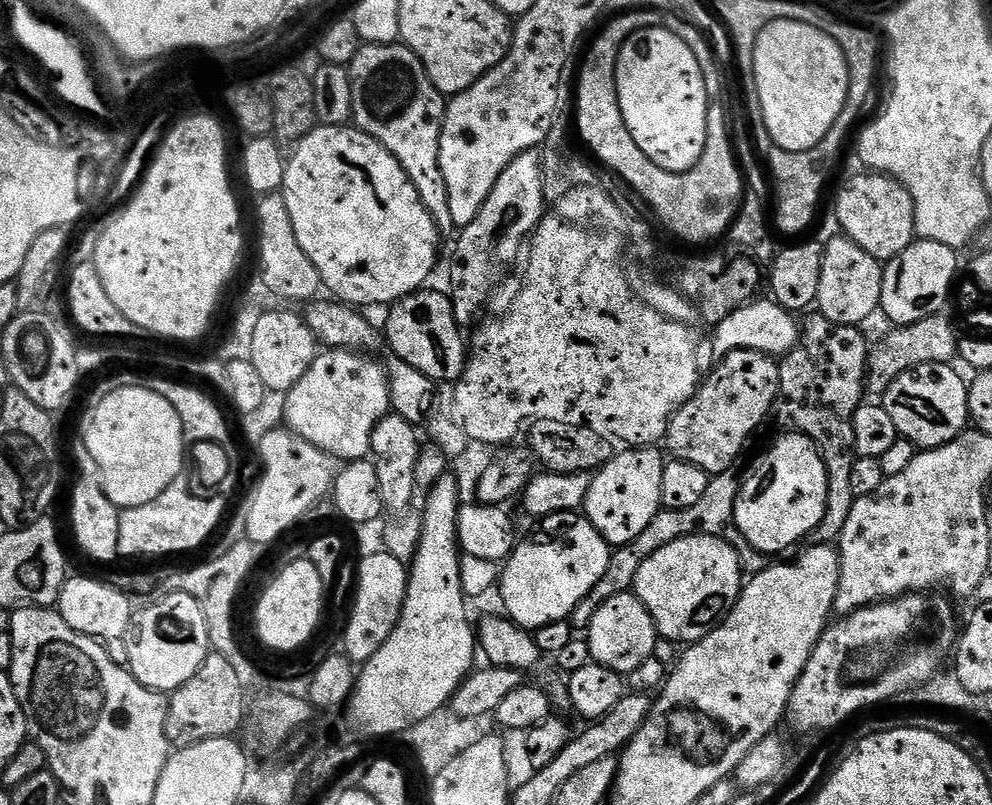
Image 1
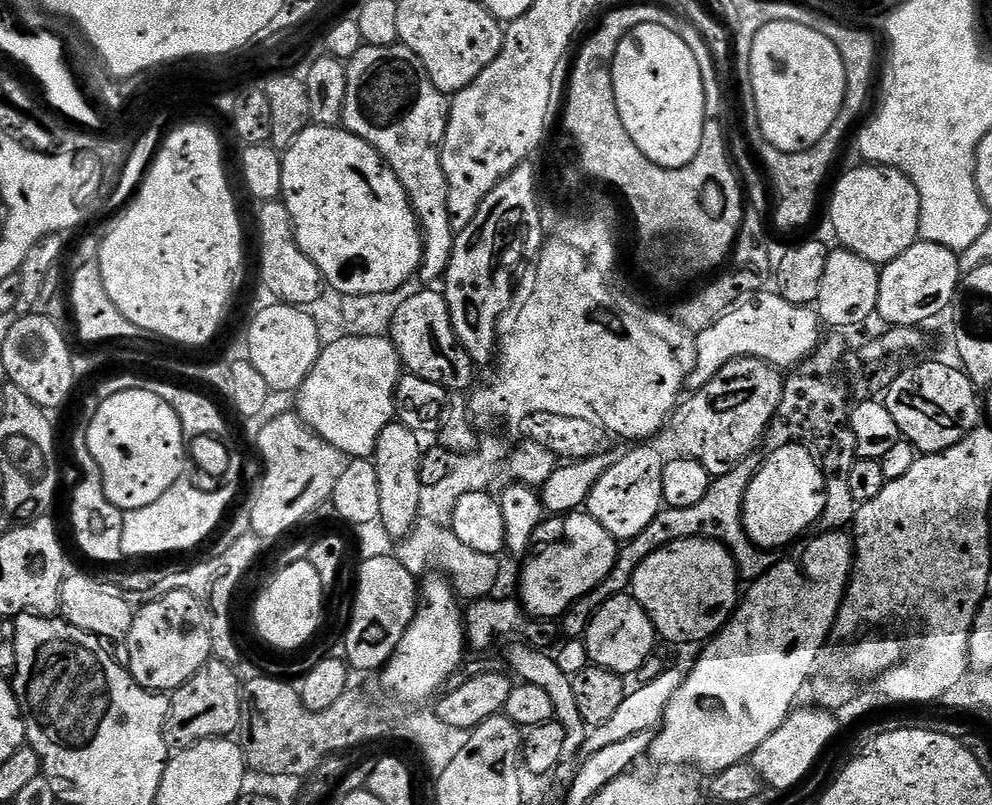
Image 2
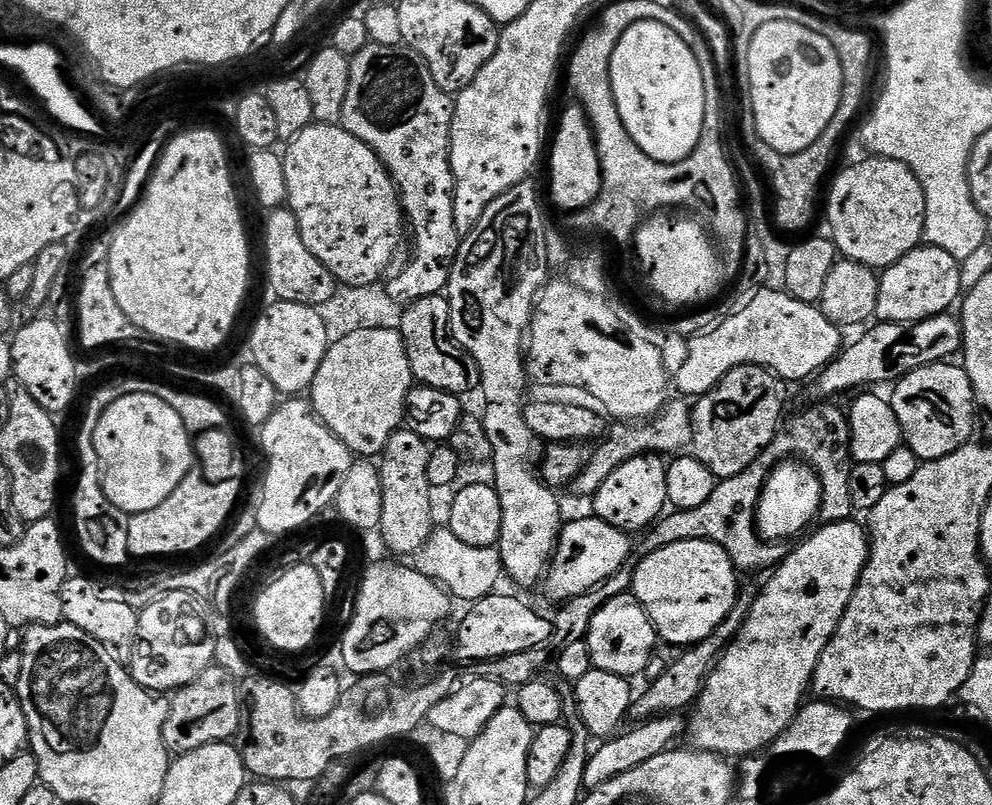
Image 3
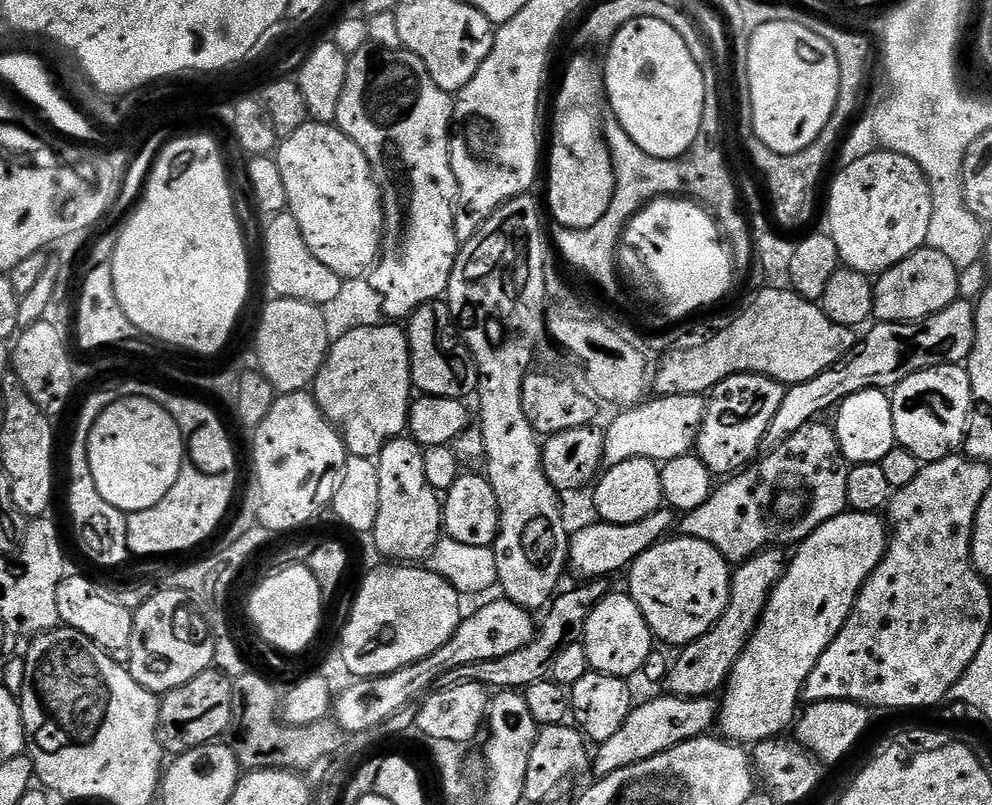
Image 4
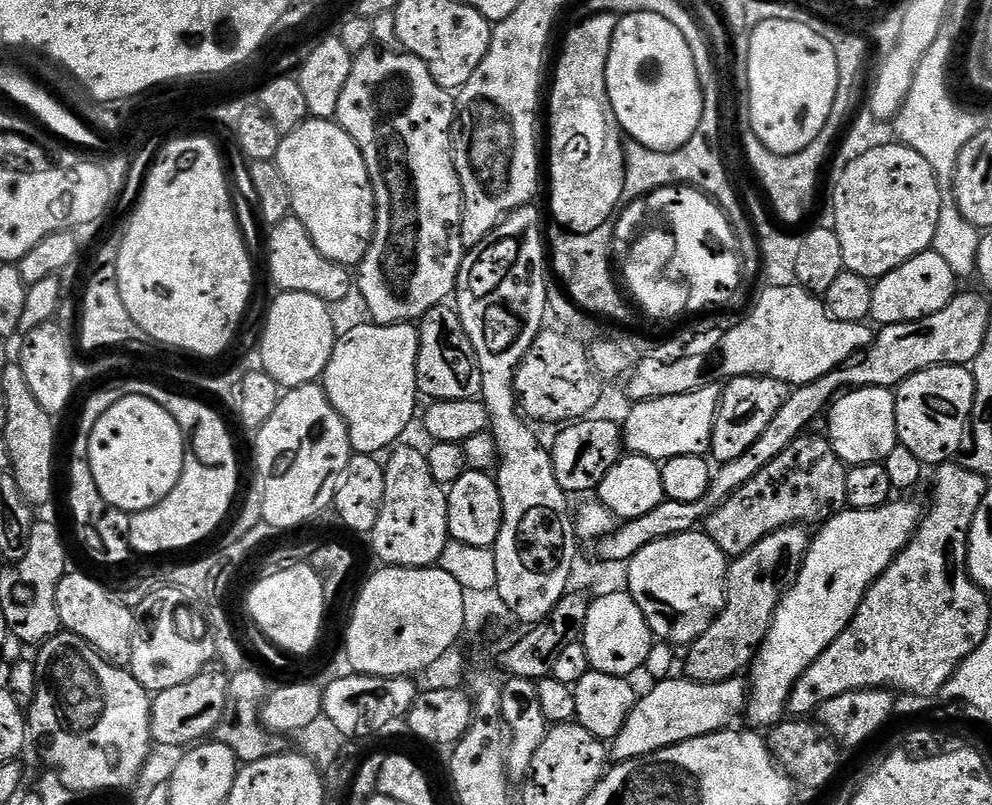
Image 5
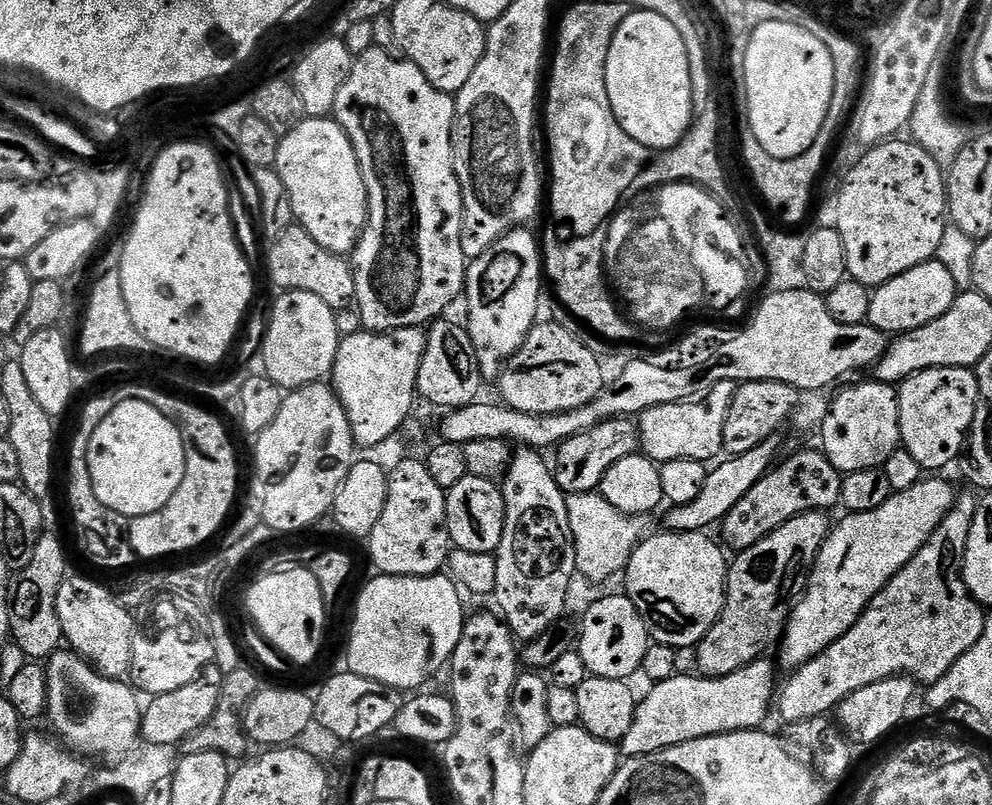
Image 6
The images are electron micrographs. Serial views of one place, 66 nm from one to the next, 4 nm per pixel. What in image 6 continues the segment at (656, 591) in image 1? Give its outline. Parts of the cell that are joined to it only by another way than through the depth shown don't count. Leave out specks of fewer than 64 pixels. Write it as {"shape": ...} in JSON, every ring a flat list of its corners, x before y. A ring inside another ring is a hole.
{"shape":[[661,531,661,536,649,535,641,539,628,559,628,566,622,581,626,595,634,602,636,609,646,622,649,637,657,644,665,644,677,650,695,648,700,639,714,626,714,622,724,609,724,590,728,582,729,561,724,561,725,549,704,532]]}

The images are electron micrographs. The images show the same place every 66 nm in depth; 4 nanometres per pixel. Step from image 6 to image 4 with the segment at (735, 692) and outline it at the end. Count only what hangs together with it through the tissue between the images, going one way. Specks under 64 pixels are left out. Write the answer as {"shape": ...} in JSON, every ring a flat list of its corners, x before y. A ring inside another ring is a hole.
{"shape":[[663,695,645,704,637,703,626,722,622,722,622,730,618,730,614,738,606,738,606,742,598,745,590,760,591,771,596,771,597,777,609,776,618,770,626,770,626,766,646,762,646,758,654,758,682,742,696,740,711,729,708,728,711,724,713,727,718,712,715,699,687,700,681,696]]}

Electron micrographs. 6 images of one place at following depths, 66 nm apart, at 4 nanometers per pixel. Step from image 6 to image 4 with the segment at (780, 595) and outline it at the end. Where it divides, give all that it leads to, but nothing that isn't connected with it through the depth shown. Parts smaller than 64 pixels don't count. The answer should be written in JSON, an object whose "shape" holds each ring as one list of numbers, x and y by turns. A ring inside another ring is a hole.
{"shape":[[771,547,756,556,751,556,745,564,739,565,732,572,728,605,716,625,706,634,702,634,702,638,683,645,679,649,680,657,671,661,666,681,667,691,671,695,681,696,687,700,702,700,719,693,725,687,728,676,732,673,732,667,758,626,760,615,764,612,773,586,784,574,786,567,784,555,781,549]]}

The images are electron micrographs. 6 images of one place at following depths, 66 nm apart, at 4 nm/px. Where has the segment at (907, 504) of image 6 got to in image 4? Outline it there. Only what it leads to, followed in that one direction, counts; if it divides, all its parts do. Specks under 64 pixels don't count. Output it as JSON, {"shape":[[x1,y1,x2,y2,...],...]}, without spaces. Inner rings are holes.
{"shape":[[843,512,838,518,830,518,810,538,795,549,787,561,784,574,772,588,758,626,752,632,748,645,742,650,732,667,726,687,718,704,718,728,727,739,741,745,753,746,760,740,779,737,783,728,793,723,798,716,796,703,801,703,804,683,810,678,810,670,822,658,822,654,834,642,842,630,846,618,852,612,856,596,862,590,866,578,882,562,888,551,890,528,883,515,875,512]]}

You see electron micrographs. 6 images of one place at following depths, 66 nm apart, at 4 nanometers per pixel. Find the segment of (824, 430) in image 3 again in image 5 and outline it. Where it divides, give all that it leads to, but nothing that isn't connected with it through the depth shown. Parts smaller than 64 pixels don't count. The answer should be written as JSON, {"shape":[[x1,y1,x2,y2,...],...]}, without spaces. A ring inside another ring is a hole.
{"shape":[[802,434,790,446,786,446,786,450,782,450,782,454,778,454,778,458,770,462,770,466,762,466,762,470,758,470,758,474,754,474,754,478,750,478,746,486,730,494,730,498,726,498,726,502,722,502,722,506,715,508,708,519,703,521,703,532,714,542,714,546,718,546,718,550,724,552,725,556,735,558,746,554,751,548,758,546,762,538,783,528,809,526,808,524,816,523,819,525,821,522,828,521,847,505,846,474,848,468,838,458,838,454,834,454,828,439,823,435,808,435]]}

